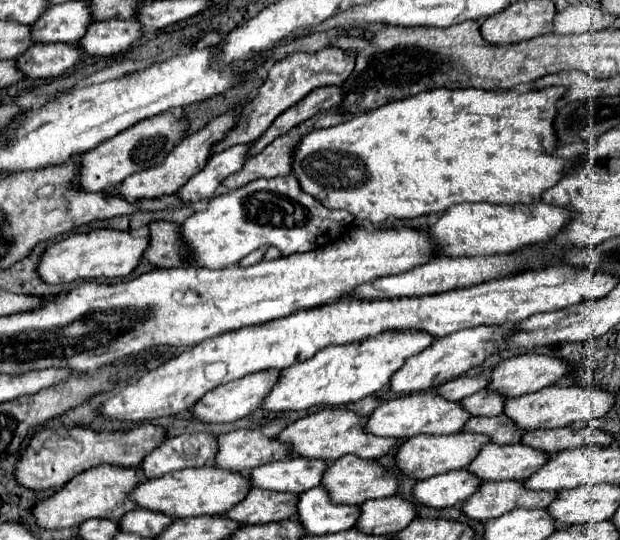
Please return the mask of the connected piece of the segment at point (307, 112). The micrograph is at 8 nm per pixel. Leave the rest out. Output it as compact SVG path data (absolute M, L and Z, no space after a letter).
M318 87L312 93L308 93L302 101L298 101L294 107L286 109L280 117L274 119L274 123L268 127L268 131L254 143L252 147L252 155L260 153L270 141L274 141L276 137L288 133L292 127L300 125L302 121L314 117L320 111L328 111L334 109L336 105L340 105L340 101L344 99L344 91L340 91L342 87Z

